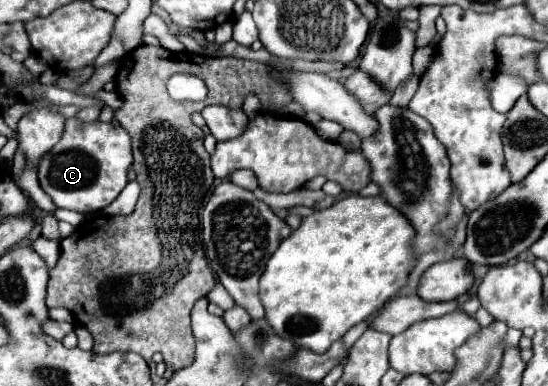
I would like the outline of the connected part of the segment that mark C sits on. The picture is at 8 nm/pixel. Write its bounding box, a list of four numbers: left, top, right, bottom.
[38,119,132,213]

